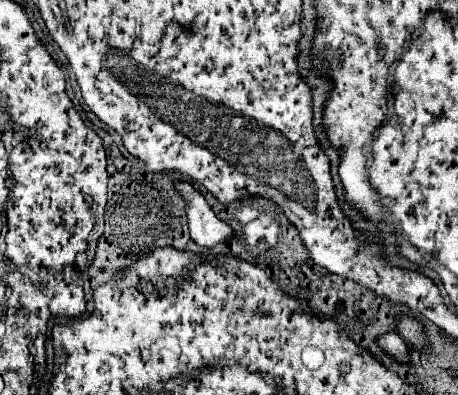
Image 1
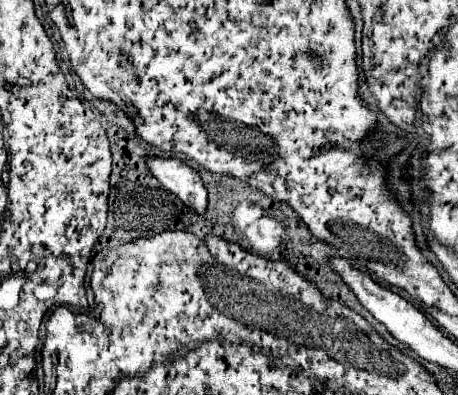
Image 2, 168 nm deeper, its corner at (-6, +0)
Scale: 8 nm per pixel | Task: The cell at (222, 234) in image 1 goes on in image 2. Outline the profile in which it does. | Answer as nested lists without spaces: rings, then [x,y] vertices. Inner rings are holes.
[[[153,154],[145,156],[145,164],[151,176],[155,176],[167,190],[177,194],[197,214],[205,214],[207,190],[197,170],[179,158],[161,158]]]

